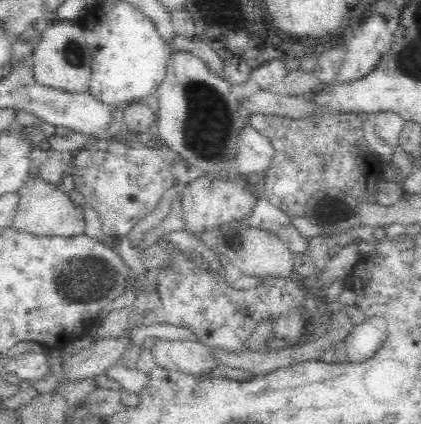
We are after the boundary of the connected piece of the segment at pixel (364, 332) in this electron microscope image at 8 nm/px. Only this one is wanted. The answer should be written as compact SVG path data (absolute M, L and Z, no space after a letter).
M381 316L362 318L361 321L351 320L353 330L346 335L347 362L365 362L371 358L388 335L386 321Z

